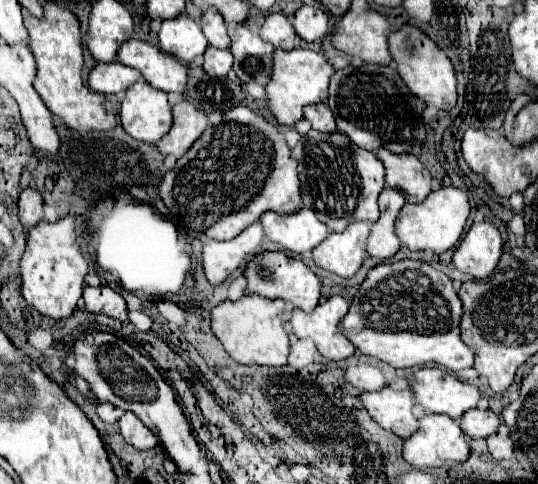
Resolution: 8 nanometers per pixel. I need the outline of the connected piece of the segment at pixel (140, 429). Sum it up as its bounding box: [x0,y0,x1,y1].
[119,412,157,450]

